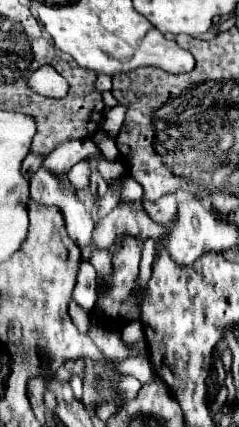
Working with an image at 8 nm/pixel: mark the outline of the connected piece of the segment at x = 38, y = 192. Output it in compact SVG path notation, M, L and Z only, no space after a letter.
M38 171L36 177L30 179L30 199L46 199L46 205L58 207L58 211L66 219L66 231L70 239L74 239L74 243L78 243L80 247L92 245L94 221L76 197L76 189L70 183L64 183L50 171Z

